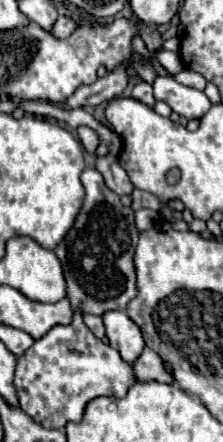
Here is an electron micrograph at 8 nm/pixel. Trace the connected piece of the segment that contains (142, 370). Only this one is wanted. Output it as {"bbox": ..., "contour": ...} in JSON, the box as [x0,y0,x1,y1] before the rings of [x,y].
{"bbox":[132,348,172,382],"contour":[[[144,348],[144,352],[132,362],[132,370],[136,380],[144,382],[144,380],[160,380],[160,382],[172,382],[172,376],[168,376],[168,372],[164,372],[164,364],[160,360],[160,356],[156,356],[156,352],[152,352],[150,348]]]}

